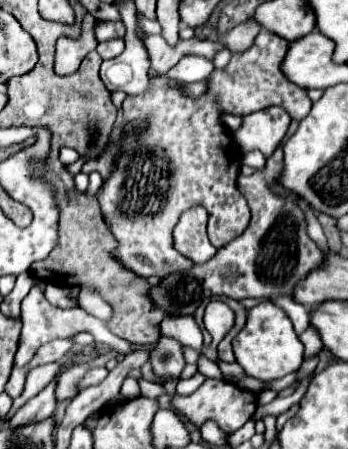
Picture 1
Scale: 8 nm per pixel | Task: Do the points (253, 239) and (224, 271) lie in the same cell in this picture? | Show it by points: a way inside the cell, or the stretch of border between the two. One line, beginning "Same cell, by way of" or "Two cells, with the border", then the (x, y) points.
Same cell, by way of (226, 256)

